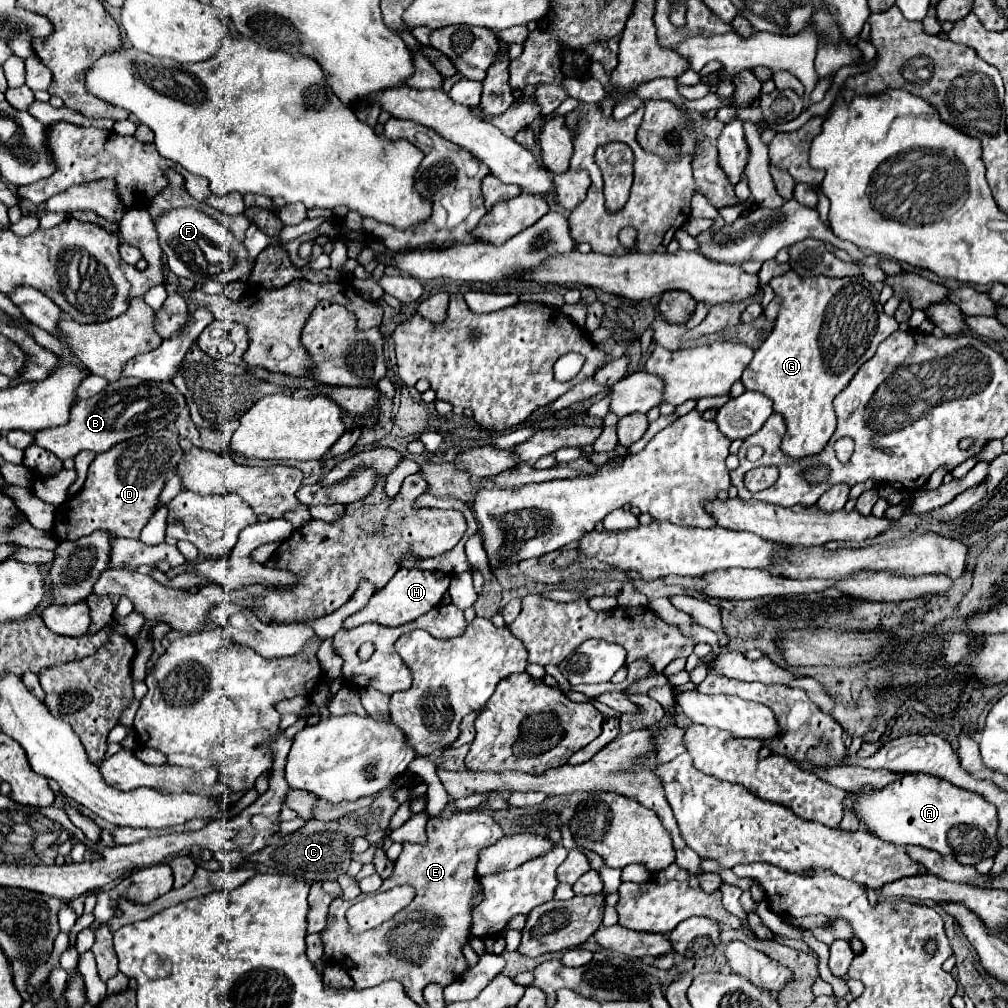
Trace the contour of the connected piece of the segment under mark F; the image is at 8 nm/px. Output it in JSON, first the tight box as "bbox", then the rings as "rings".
{"bbox":[153,208,253,284],"rings":[[[173,208],[171,212],[163,212],[163,216],[157,216],[153,224],[159,236],[159,246],[167,258],[167,266],[179,278],[189,278],[199,284],[215,278],[221,284],[227,284],[245,278],[253,268],[253,260],[249,260],[245,244],[235,240],[235,236],[231,236],[231,232],[223,224],[201,210]]]}

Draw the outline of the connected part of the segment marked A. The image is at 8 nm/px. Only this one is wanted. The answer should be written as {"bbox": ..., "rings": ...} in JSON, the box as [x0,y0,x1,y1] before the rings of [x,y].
{"bbox":[845,772,997,866],"rings":[[[909,772],[885,788],[863,786],[859,794],[845,796],[849,808],[867,830],[895,846],[923,846],[939,854],[953,854],[961,864],[975,866],[983,858],[997,854],[997,808],[981,794],[963,790],[939,776]]]}

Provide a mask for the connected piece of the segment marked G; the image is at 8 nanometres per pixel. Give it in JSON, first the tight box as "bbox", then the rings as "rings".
{"bbox":[743,270,899,458],"rings":[[[793,270],[769,282],[783,300],[775,328],[743,370],[745,390],[755,390],[773,400],[773,412],[781,414],[787,432],[781,450],[789,458],[819,454],[837,428],[833,412],[835,396],[851,382],[855,372],[891,336],[899,324],[883,312],[879,292],[865,278],[801,278]]]}

